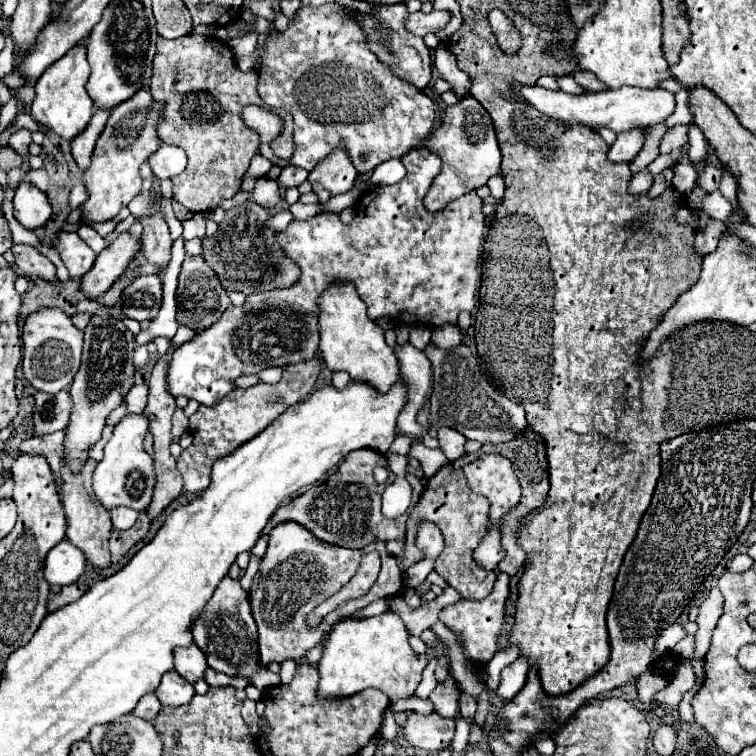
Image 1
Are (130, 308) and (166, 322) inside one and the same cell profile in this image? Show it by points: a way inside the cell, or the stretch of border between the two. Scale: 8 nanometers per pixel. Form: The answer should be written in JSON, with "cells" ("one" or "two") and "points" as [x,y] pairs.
{"cells":"two","points":[[153,320],[157,318],[158,313],[160,312],[160,307],[162,307],[163,301],[163,281],[160,275]]}

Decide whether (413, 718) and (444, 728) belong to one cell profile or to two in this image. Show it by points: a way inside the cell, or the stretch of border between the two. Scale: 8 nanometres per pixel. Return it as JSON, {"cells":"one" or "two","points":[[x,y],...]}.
{"cells":"one","points":[[429,723]]}

